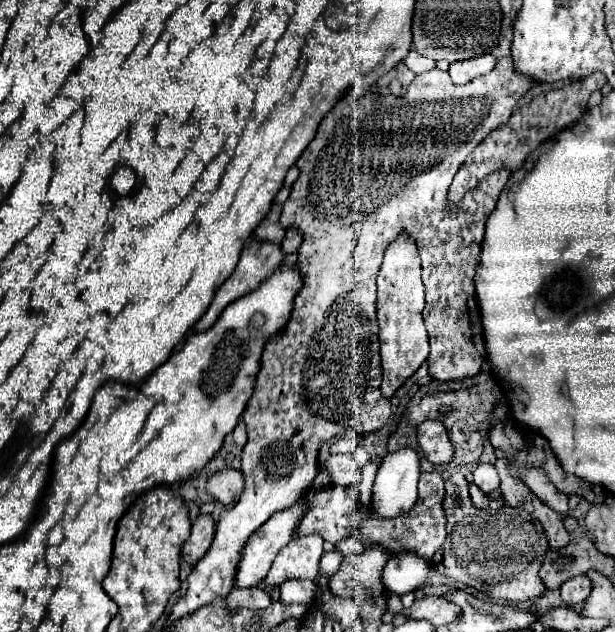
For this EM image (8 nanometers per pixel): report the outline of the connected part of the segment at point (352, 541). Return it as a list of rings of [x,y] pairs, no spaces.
[[[351,534],[351,536],[347,536],[345,540],[341,540],[341,542],[335,546],[335,550],[339,550],[339,552],[347,558],[347,556],[359,554],[359,552],[363,550],[363,544],[361,544],[361,538],[359,538],[357,534]]]

